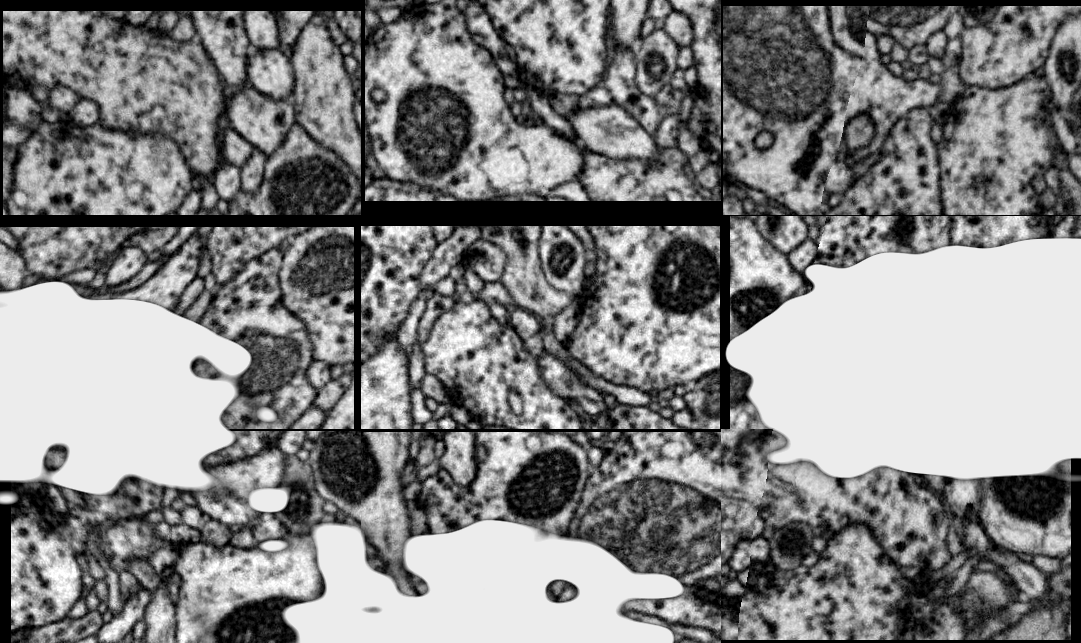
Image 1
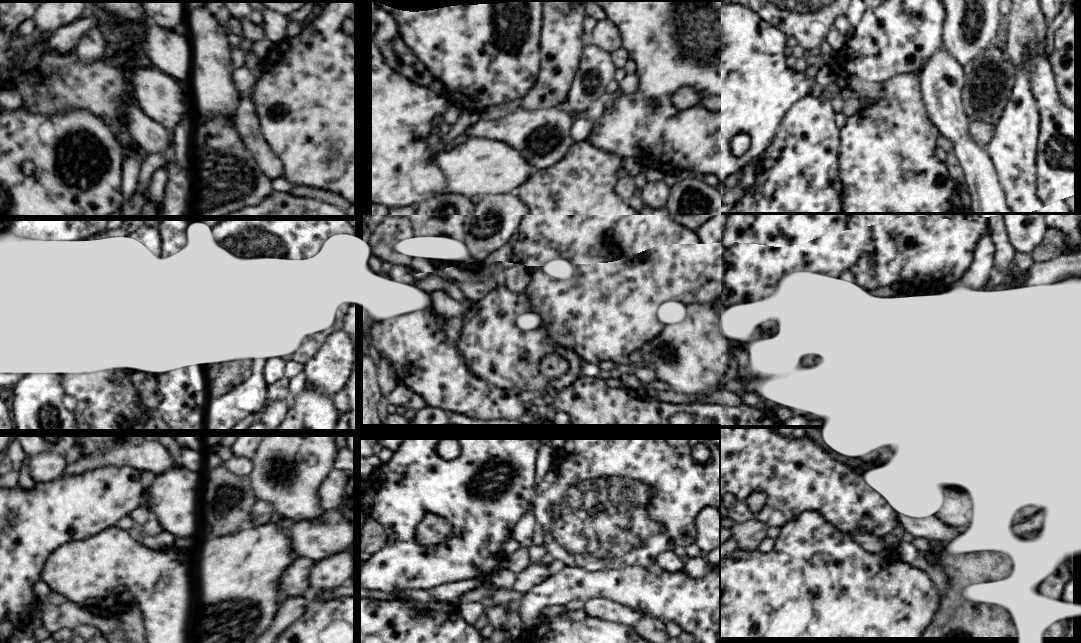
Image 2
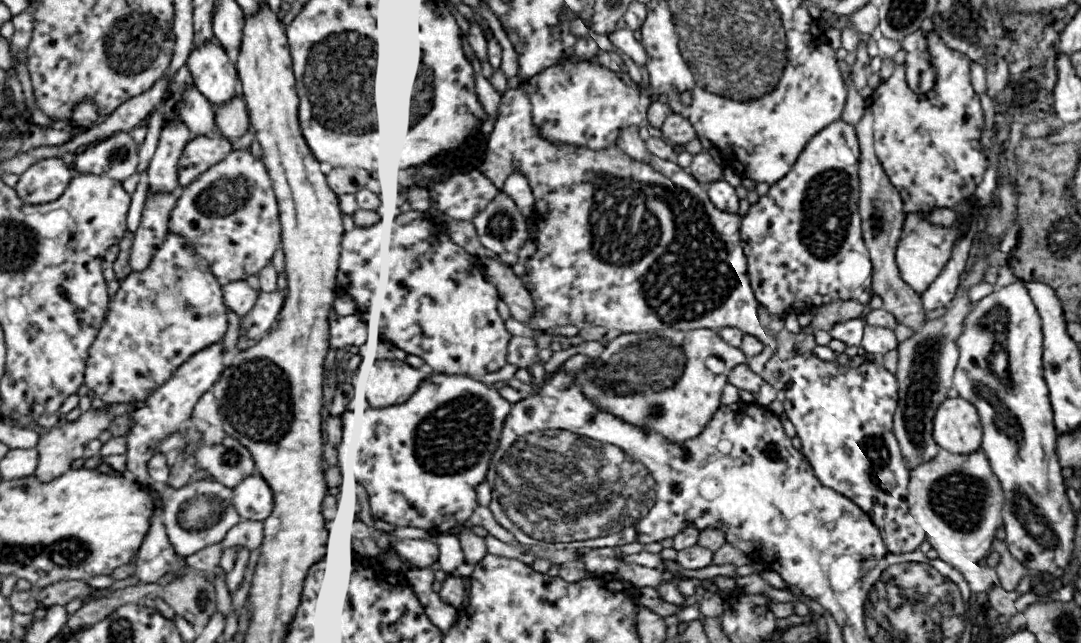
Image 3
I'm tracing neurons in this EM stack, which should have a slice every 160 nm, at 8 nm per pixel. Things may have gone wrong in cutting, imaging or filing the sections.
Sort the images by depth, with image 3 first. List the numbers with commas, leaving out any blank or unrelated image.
3, 1, 2

